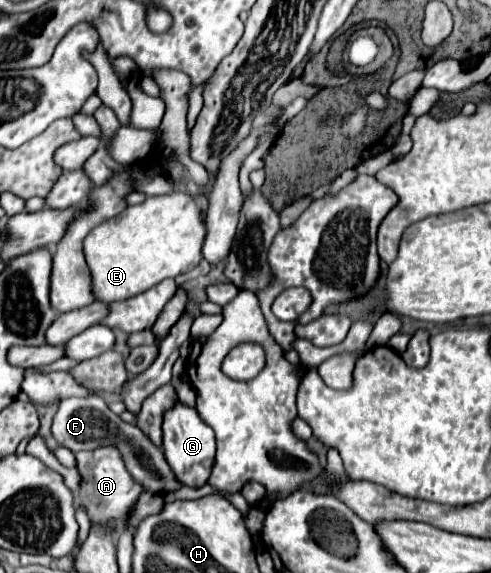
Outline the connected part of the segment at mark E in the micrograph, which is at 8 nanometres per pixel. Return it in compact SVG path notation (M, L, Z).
M188 193L146 197L140 205L126 207L114 219L102 221L84 239L86 263L92 271L98 301L124 301L158 285L168 277L188 273L202 261L206 221L200 205Z

